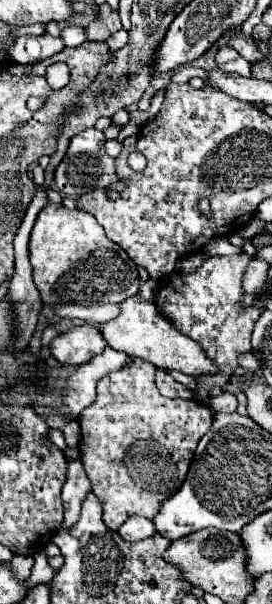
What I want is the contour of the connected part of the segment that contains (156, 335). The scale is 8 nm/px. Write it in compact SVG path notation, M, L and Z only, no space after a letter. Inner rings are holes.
M133 295L129 299L125 299L121 305L121 313L119 317L115 317L109 323L97 325L103 339L107 341L107 345L111 345L115 351L123 351L131 357L141 357L145 361L151 361L155 367L161 369L175 369L181 371L185 375L197 377L197 375L211 375L217 373L217 365L205 355L203 347L193 341L191 337L183 335L181 331L177 331L159 311L153 303L141 299L139 295Z

